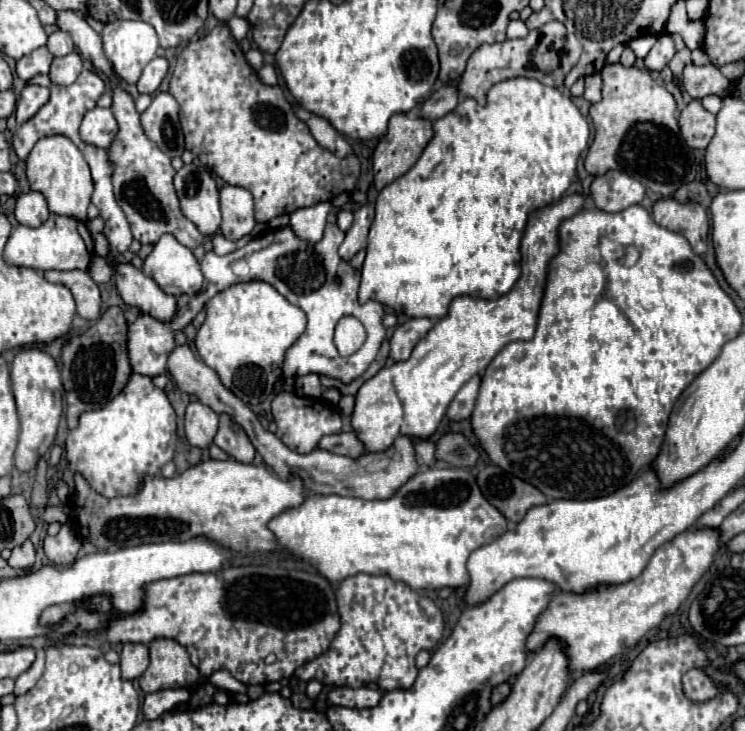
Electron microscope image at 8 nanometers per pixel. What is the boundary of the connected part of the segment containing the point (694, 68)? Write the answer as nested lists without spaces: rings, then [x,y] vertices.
[[[689,63],[683,67],[683,89],[693,99],[703,99],[709,93],[717,93],[723,97],[727,85],[729,85],[729,79],[713,63],[707,63],[707,65]]]

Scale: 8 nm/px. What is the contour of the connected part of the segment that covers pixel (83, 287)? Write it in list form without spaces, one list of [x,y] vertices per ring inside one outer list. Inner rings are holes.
[[[45,271],[45,279],[71,289],[79,317],[97,319],[101,315],[101,291],[87,271]]]

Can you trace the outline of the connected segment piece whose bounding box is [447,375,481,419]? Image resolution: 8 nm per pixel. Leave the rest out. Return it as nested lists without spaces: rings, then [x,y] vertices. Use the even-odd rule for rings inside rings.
[[[475,375],[461,387],[461,391],[455,395],[455,399],[451,401],[451,405],[447,409],[449,419],[469,419],[471,417],[473,405],[475,405],[477,393],[479,393],[479,383],[481,383],[481,377]]]

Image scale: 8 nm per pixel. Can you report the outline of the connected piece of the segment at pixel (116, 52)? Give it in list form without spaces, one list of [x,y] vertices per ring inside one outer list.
[[[111,21],[103,27],[101,37],[103,37],[103,51],[107,59],[111,61],[115,73],[125,83],[137,83],[143,67],[155,57],[157,47],[159,47],[155,29],[145,21]]]

